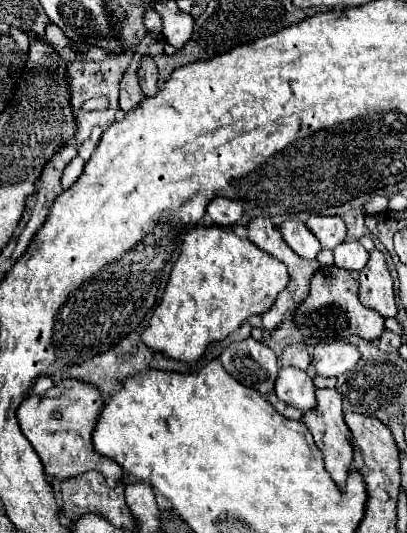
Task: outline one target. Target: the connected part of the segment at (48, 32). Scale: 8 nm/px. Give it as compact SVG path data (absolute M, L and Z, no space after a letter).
M47 25L47 29L45 29L45 39L49 41L49 43L53 43L53 45L59 45L59 47L69 47L71 45L71 41L69 41L69 37L65 37L65 33L57 27L57 25Z

